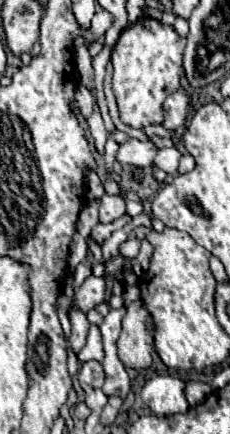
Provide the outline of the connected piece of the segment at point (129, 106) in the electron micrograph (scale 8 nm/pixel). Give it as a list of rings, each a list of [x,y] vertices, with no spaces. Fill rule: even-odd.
[[[139,18],[133,26],[121,32],[113,54],[113,94],[119,106],[121,120],[127,126],[143,130],[151,124],[163,124],[163,102],[179,88],[183,76],[183,50],[181,38],[173,26],[165,26],[155,18]]]

